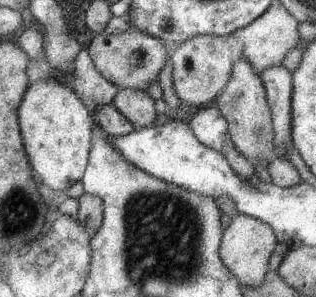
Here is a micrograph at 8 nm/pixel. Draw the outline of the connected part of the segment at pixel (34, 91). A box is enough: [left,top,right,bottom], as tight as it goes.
[17,77,93,192]

